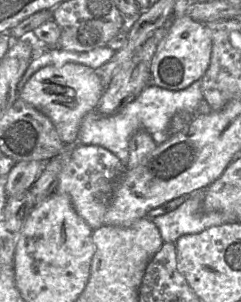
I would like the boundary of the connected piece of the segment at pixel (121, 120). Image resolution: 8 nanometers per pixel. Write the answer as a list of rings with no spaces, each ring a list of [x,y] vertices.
[[[201,79],[178,91],[150,84],[134,101],[115,115],[103,115],[97,110],[88,113],[81,122],[77,143],[102,146],[112,152],[125,167],[129,160],[130,140],[137,131],[142,129],[147,131],[157,145],[161,144],[169,138],[168,127],[172,117],[178,112],[198,114],[198,108],[203,101],[205,99]]]

